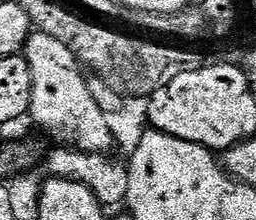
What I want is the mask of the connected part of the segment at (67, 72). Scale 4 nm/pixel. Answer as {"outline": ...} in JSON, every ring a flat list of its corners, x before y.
{"outline":[[36,32,29,38,22,53,30,64,32,99,28,114,33,123,37,127,40,125,50,137,61,138,61,143,70,144,73,150,107,155,114,146,107,113,105,107,94,100,88,87,88,78,74,52,70,52,62,40]]}

